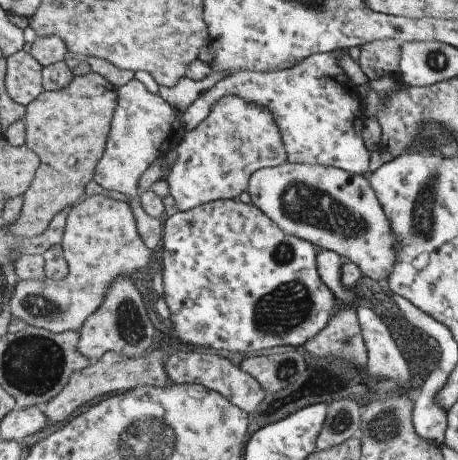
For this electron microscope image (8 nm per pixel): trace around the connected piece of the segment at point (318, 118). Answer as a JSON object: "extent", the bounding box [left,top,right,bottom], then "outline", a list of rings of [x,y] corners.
{"extent":[180,53,369,175],"outline":[[[334,53],[309,56],[287,69],[272,72],[236,71],[226,75],[198,96],[181,114],[180,122],[185,131],[192,131],[206,119],[212,103],[224,95],[238,95],[248,103],[268,109],[268,113],[276,119],[287,162],[319,164],[346,171],[350,175],[369,175],[369,152],[362,142],[365,113],[355,86],[338,65]]]}

